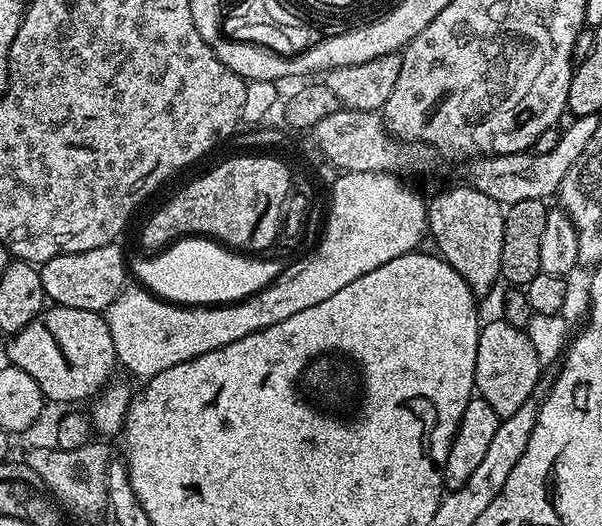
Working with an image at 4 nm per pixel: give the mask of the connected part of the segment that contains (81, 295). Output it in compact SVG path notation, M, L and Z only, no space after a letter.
M114 242L95 250L83 250L79 254L63 254L40 265L46 297L63 308L104 313L127 286L127 256L121 253L119 245Z

